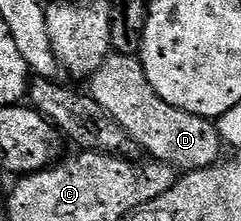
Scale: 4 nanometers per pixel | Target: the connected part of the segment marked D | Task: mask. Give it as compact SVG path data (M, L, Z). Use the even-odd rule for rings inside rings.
M111 54L100 70L89 77L89 84L89 96L134 139L141 151L143 148L150 155L147 157L160 164L169 164L183 173L211 168L213 164L219 163L224 141L218 135L217 123L164 102L164 98L152 90L152 82L148 82L144 74L141 59Z

